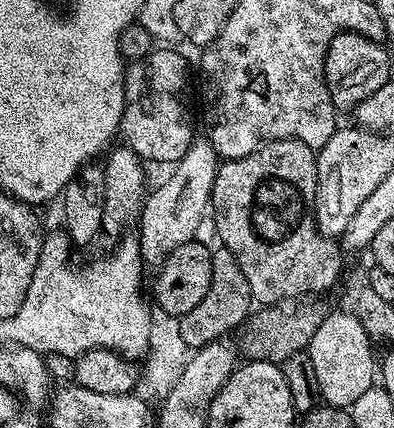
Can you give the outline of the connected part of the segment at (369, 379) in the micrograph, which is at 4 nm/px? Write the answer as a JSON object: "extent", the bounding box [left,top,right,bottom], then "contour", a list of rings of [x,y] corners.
{"extent":[306,310,377,409],"contour":[[[350,310],[324,314],[306,352],[313,361],[313,373],[317,377],[322,402],[326,406],[350,409],[353,401],[357,401],[365,389],[376,386],[377,355],[375,359],[371,347],[373,348],[373,340]]]}

